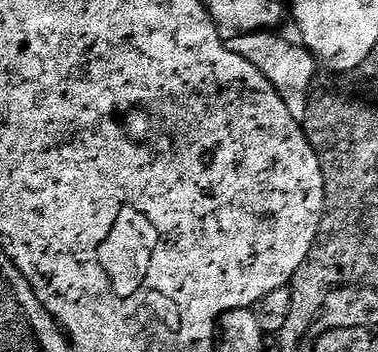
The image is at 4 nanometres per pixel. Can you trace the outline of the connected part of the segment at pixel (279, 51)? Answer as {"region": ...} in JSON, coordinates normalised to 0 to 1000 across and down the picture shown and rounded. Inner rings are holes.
{"region":[[[749,88],[661,94],[608,108],[606,136],[616,145],[616,156],[638,156],[638,168],[669,179],[669,190],[680,190],[680,202],[690,202],[690,213],[701,213],[701,224],[722,236],[754,304],[765,304],[765,327],[775,327],[775,338],[799,347],[812,301],[812,273],[839,216],[839,199],[833,199],[839,176],[799,114],[772,105],[757,105]]]}

